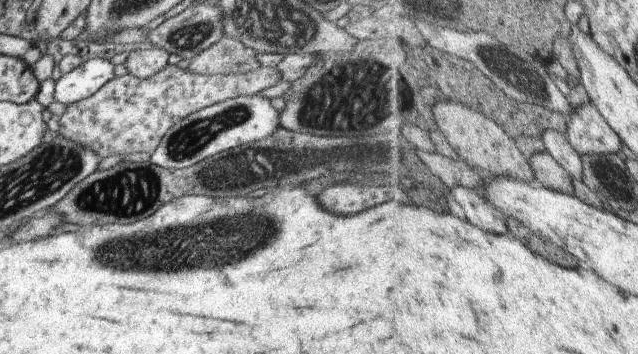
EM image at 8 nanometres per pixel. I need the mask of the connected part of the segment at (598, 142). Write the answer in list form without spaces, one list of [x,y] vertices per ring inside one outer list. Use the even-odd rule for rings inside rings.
[[[591,101],[575,109],[567,125],[566,134],[574,149],[582,155],[608,155],[622,150],[622,138]]]

